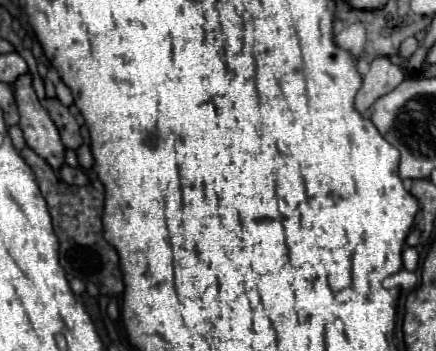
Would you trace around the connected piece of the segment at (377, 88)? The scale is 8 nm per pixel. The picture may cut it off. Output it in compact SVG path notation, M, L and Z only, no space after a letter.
M388 56L374 58L370 62L370 70L364 74L362 88L356 94L356 110L360 114L366 114L368 108L380 96L392 92L392 88L396 88L406 76L408 76L408 72L398 64L392 64Z

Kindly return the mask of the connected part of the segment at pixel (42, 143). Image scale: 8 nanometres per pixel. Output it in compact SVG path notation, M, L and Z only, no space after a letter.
M30 72L22 74L14 82L14 98L20 112L18 126L24 132L26 144L42 156L54 170L64 164L64 146L60 142L60 134L56 124L52 122L46 108L36 98Z

